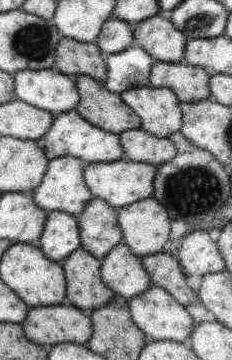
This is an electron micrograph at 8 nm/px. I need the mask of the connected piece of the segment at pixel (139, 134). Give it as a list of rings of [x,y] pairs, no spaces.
[[[143,129],[124,130],[118,134],[123,158],[158,166],[175,156],[175,145],[168,138],[157,138]]]

